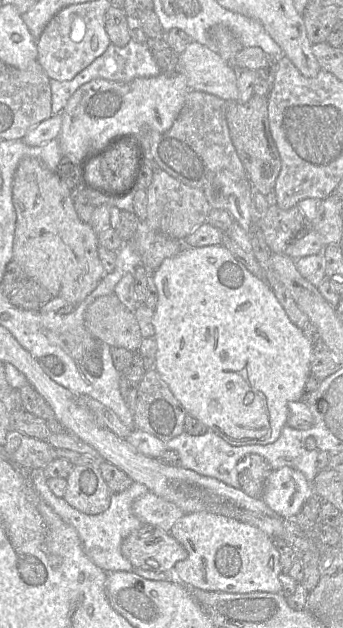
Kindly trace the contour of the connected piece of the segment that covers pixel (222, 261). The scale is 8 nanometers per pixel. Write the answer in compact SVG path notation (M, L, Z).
M222 244L202 247L188 247L175 256L165 258L153 273L154 283L158 291L157 305L154 309L154 339L157 344L155 370L167 383L175 398L181 403L187 414L203 423L209 431L213 431L233 446L267 445L275 442L285 425L287 425L288 403L299 401L310 374L313 345L305 337L303 331L294 325L283 306L264 279L253 275Z

